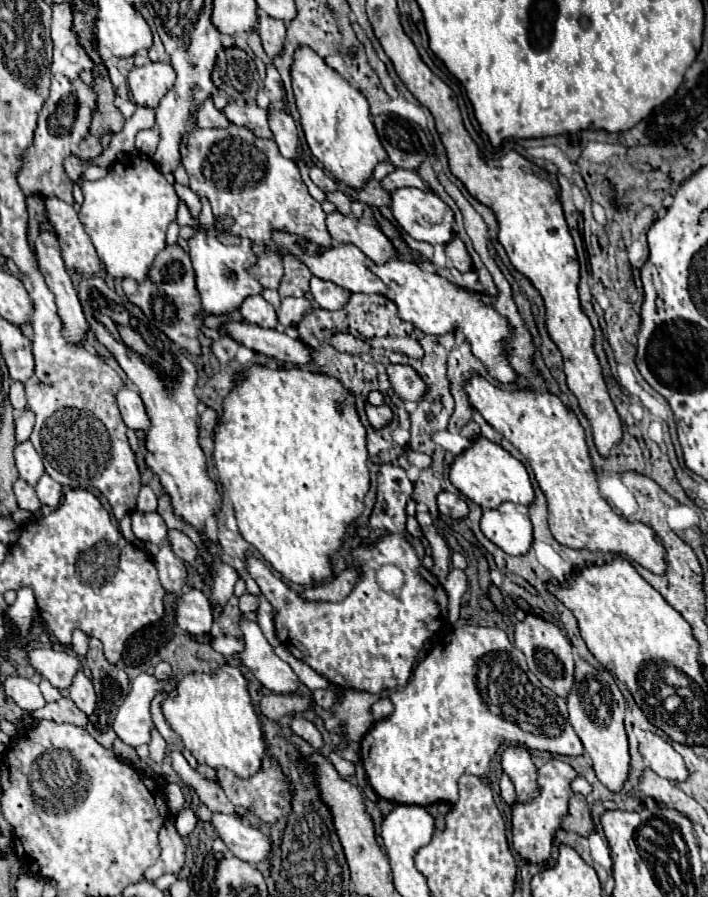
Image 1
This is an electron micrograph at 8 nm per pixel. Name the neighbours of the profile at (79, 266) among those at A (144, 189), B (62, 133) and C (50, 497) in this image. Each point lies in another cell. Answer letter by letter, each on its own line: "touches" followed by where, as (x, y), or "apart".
A: touches (91, 242)
B: touches (59, 199)
C: apart

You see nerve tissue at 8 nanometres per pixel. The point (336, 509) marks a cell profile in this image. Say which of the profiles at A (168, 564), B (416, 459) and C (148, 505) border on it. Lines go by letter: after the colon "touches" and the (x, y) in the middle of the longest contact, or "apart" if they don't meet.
A: apart
B: apart
C: apart

